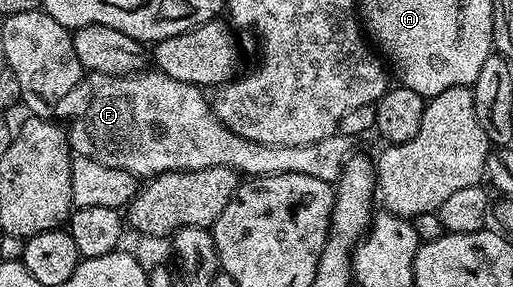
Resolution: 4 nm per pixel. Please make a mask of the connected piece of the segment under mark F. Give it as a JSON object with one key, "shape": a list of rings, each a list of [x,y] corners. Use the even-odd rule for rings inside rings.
{"shape":[[[144,69],[133,75],[92,74],[87,80],[80,80],[55,107],[57,111],[64,111],[67,116],[72,117],[71,127],[68,126],[67,132],[75,155],[101,161],[101,165],[109,165],[113,169],[125,169],[136,177],[154,177],[170,171],[228,167],[243,177],[305,173],[305,177],[317,177],[317,181],[332,185],[339,182],[343,166],[353,154],[352,136],[336,133],[309,145],[265,145],[249,141],[230,131],[215,116],[208,96],[203,95],[206,94],[202,87],[177,81],[158,69]]]}

